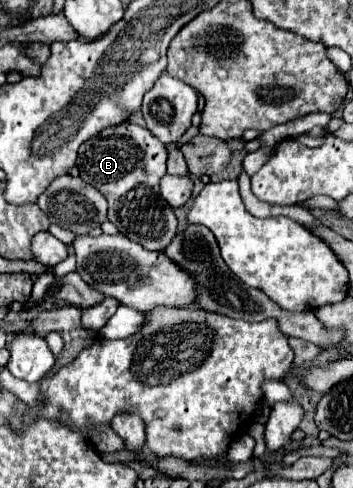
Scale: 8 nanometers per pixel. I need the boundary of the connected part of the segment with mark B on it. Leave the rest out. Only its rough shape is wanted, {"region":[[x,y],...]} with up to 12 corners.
{"region":[[133,122],[79,148],[109,220],[163,250],[177,218],[159,196],[167,148]]}

